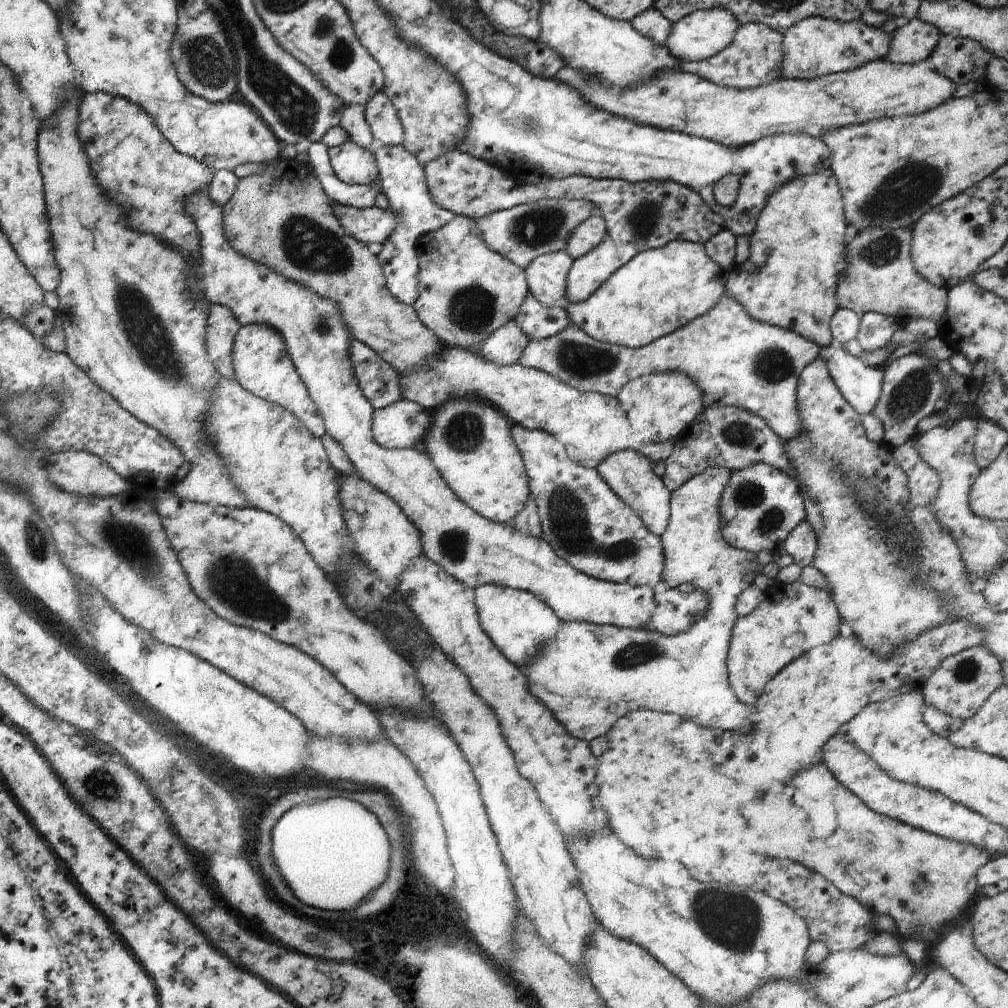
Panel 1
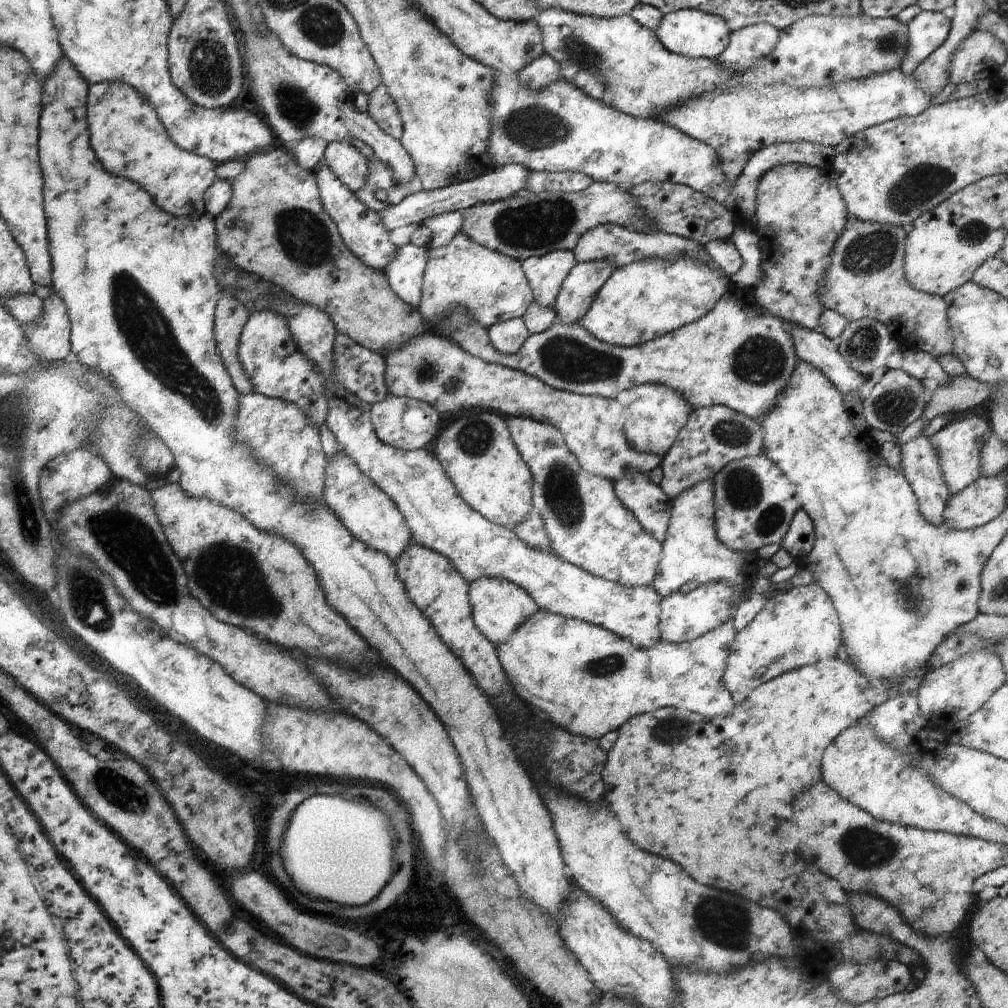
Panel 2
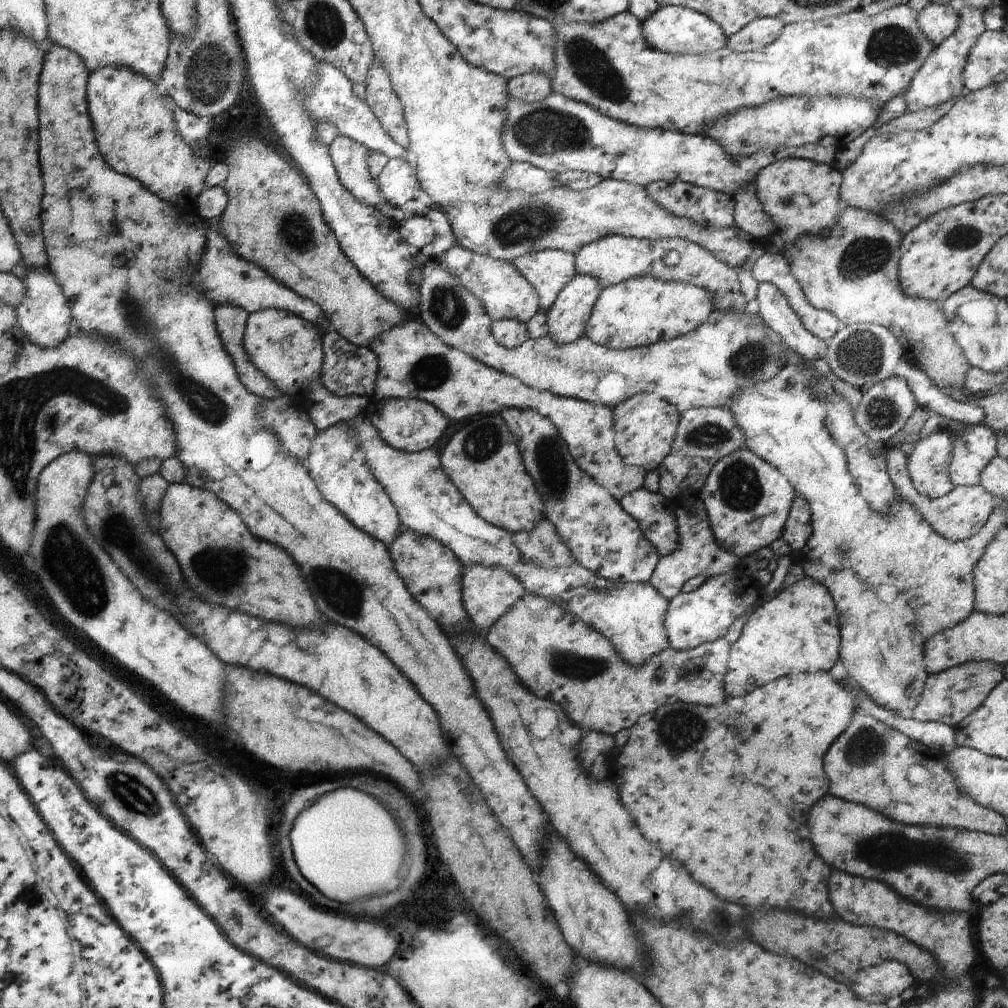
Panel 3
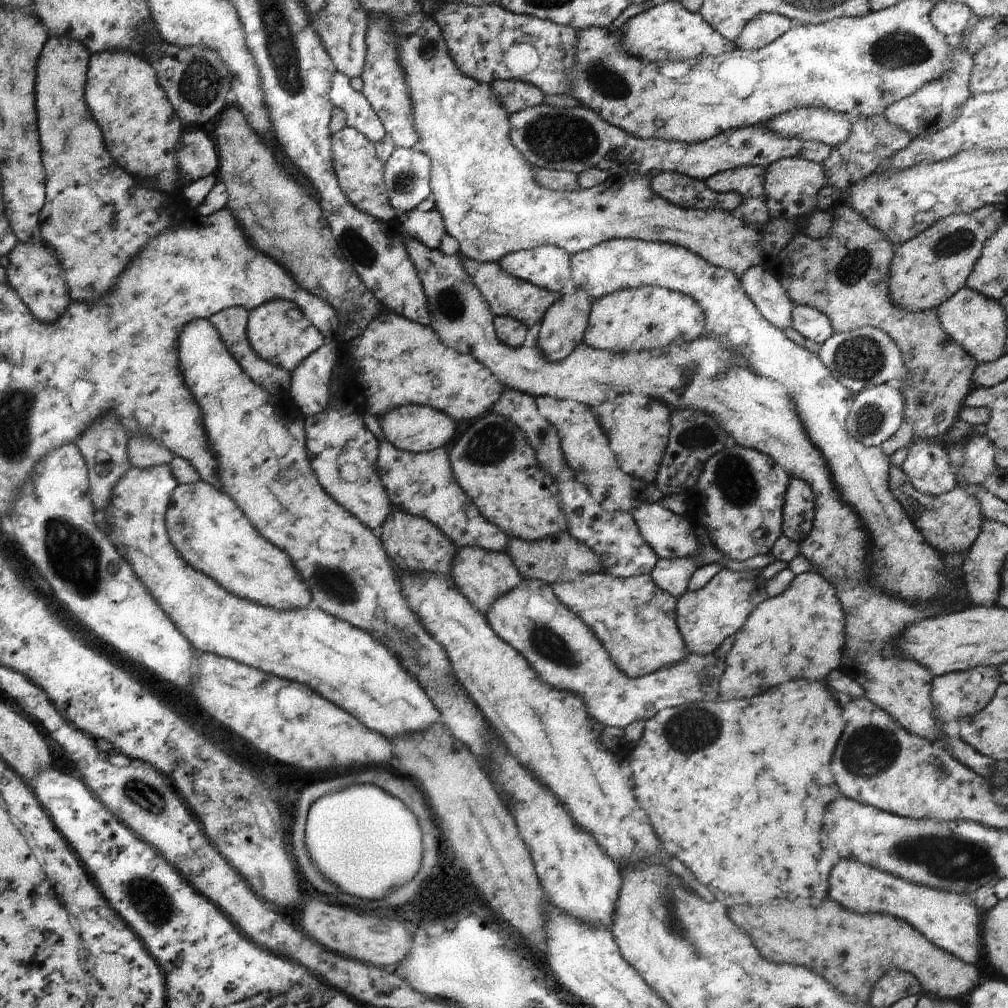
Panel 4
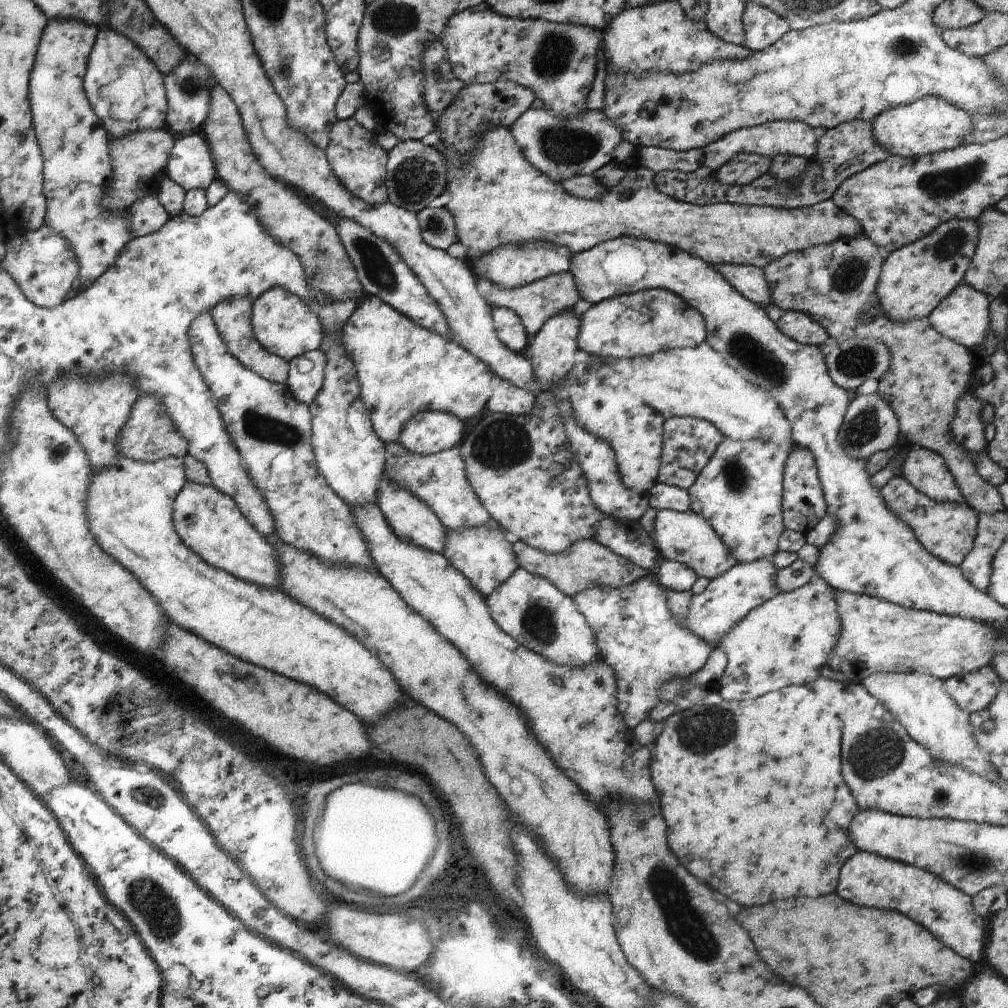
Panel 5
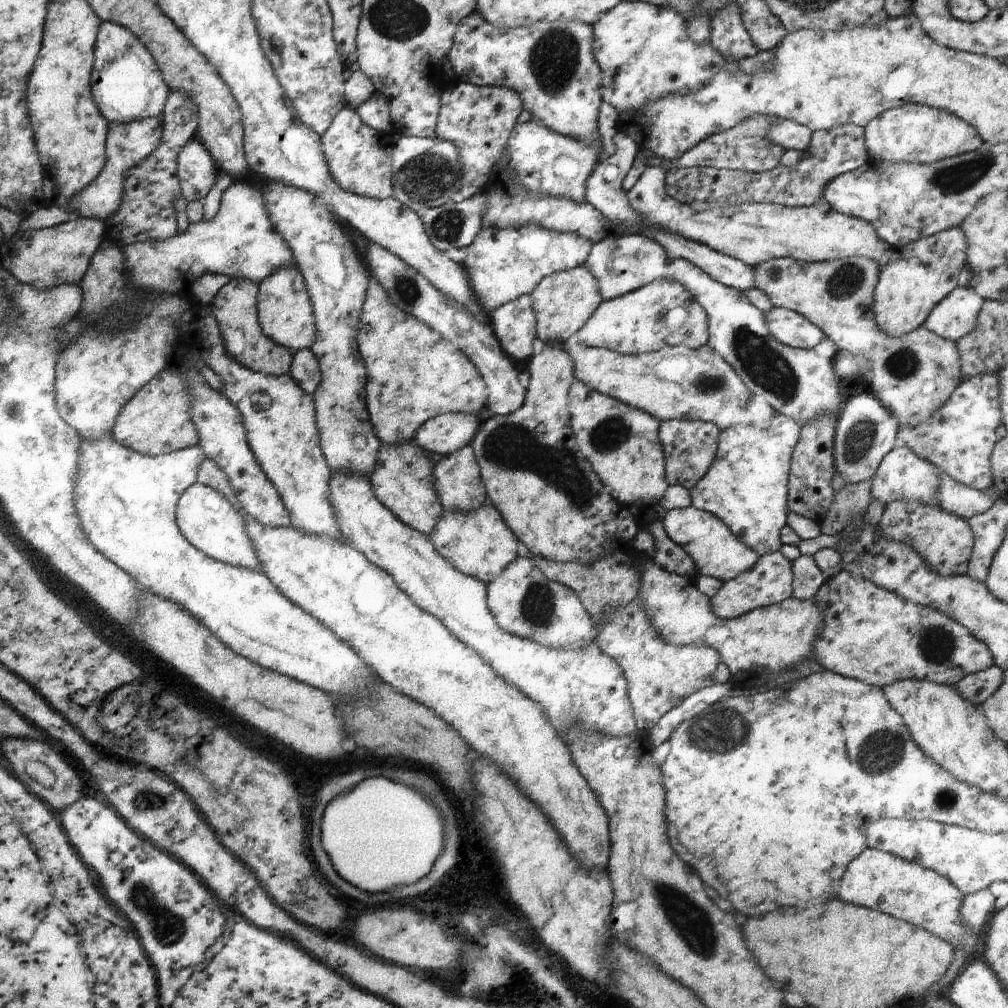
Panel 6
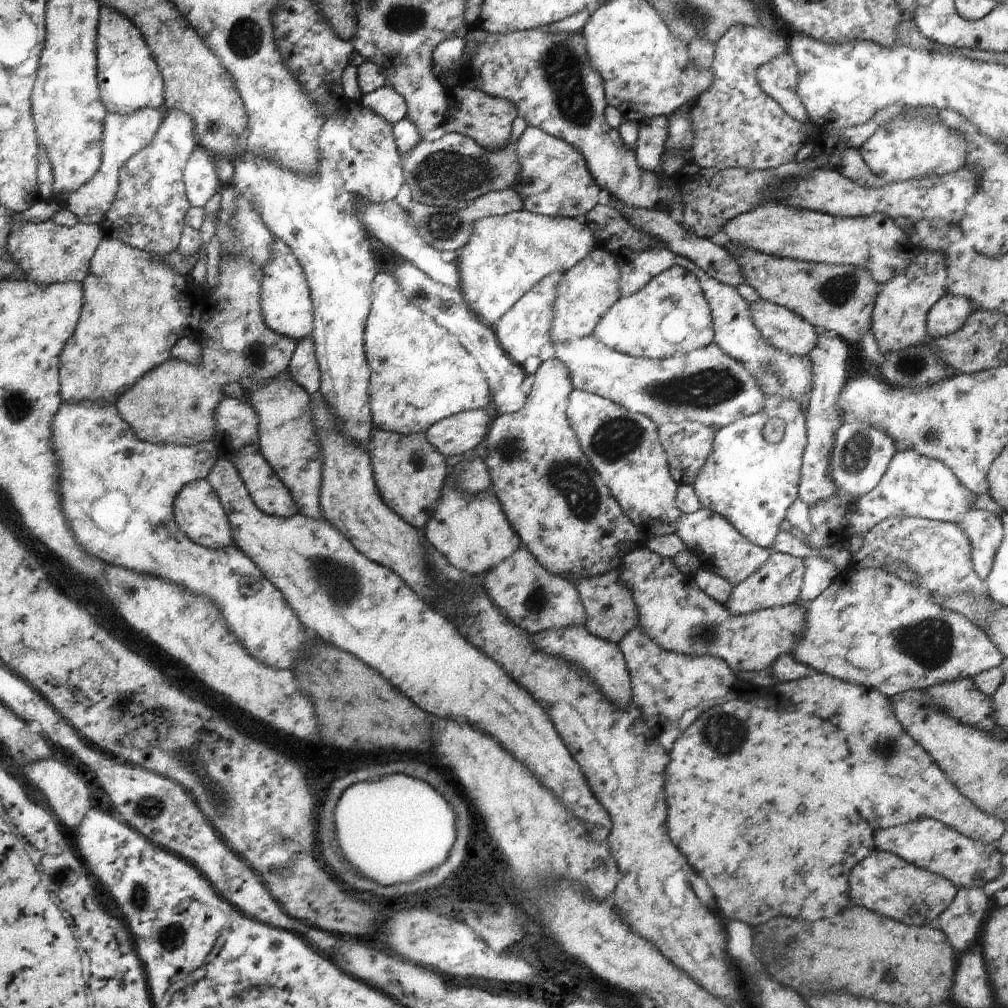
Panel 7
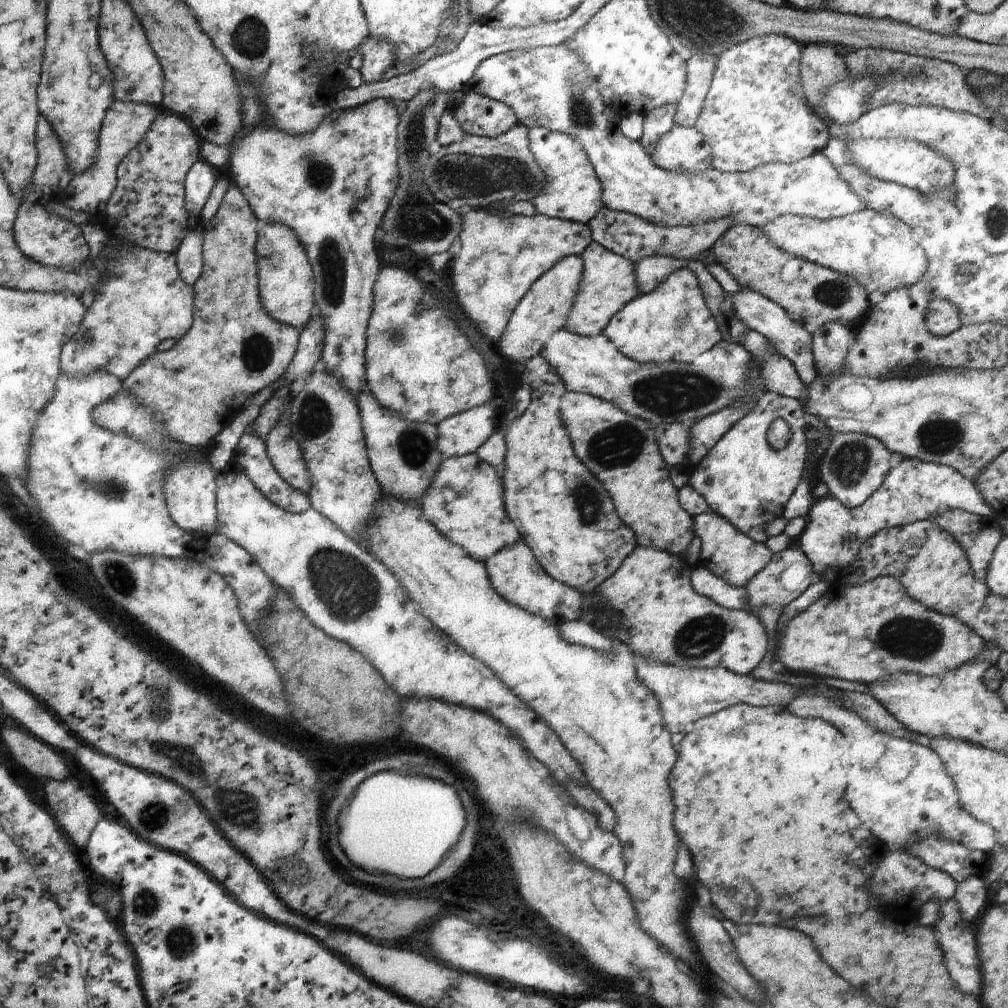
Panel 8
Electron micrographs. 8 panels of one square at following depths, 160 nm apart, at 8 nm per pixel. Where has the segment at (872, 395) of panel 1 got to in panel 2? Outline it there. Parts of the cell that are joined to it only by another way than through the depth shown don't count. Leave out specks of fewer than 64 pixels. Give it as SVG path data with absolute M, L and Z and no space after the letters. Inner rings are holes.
M795 324L787 325L787 331L799 360L820 370L842 396L855 395L859 386L865 382L865 378L848 367L831 339L816 330L810 331Z

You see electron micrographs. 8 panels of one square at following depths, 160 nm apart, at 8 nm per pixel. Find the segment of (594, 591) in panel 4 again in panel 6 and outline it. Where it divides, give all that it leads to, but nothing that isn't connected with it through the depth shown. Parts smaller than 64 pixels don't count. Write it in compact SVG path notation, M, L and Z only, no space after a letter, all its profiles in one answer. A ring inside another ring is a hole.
M637 598L625 606L617 607L606 618L609 620L603 620L596 628L598 635L594 641L621 667L637 729L649 730L665 712L681 704L689 694L715 684L712 676L721 662L718 652L705 646L668 645L648 623Z

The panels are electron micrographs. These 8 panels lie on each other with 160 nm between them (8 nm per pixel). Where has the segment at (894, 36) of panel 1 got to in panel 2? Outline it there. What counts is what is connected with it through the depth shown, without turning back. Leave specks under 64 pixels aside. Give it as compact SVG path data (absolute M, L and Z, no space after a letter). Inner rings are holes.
M921 11L906 23L908 45L899 70L911 77L915 67L933 52L948 35L950 20L942 11Z

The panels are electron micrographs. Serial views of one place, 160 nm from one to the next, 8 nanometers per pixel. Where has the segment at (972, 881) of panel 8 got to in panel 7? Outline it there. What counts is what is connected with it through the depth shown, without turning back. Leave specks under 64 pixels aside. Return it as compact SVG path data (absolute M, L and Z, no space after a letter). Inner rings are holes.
M960 888L949 906L937 915L934 927L943 932L955 952L963 952L975 943L987 906L989 897L982 888Z

